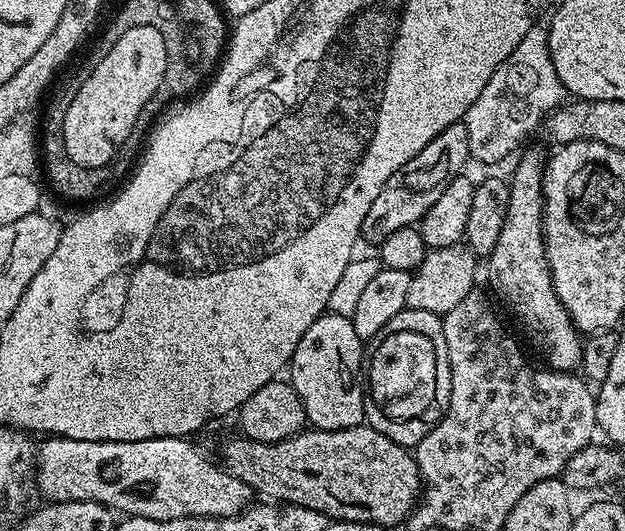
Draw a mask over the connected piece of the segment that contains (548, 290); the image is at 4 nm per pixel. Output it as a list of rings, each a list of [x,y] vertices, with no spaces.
[[[528,152],[510,176],[511,192],[504,230],[500,230],[500,238],[496,238],[496,246],[488,257],[490,284],[494,287],[493,295],[498,295],[510,307],[511,314],[522,323],[535,350],[542,352],[541,363],[558,372],[574,372],[582,362],[584,340],[564,302],[560,302],[550,277],[544,235],[545,201],[542,198],[545,161],[540,153]]]

